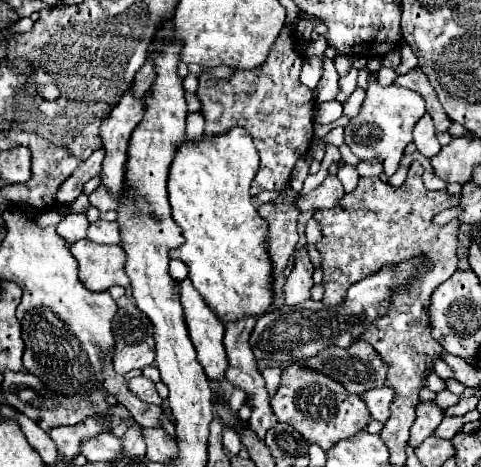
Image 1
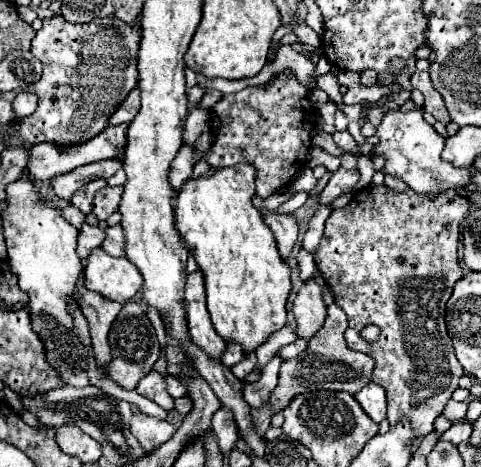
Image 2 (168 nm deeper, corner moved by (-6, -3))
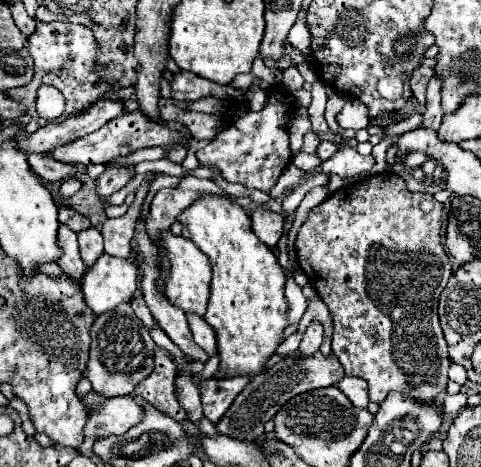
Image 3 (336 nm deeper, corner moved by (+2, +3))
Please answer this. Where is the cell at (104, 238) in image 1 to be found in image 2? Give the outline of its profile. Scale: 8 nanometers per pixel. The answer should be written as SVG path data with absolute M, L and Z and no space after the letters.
M120 225L106 229L106 239L102 243L102 249L114 257L124 257L124 233L120 231Z

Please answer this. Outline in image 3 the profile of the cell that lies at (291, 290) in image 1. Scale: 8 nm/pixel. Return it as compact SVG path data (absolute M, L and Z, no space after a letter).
M310 323L310 327L304 331L304 339L300 343L300 353L302 355L314 355L320 345L322 345L322 333L324 333L324 327L320 323Z

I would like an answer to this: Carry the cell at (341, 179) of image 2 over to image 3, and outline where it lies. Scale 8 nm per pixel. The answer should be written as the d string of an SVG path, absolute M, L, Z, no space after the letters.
M342 145L328 161L322 163L322 171L326 175L336 173L336 175L348 179L348 177L354 177L354 175L368 173L374 167L374 163L376 163L376 159L372 155L362 157L354 147Z

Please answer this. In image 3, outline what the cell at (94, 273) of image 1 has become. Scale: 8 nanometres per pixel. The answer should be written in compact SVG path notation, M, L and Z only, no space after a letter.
M102 255L82 277L86 305L94 315L112 311L116 305L130 301L138 289L138 267L130 259Z

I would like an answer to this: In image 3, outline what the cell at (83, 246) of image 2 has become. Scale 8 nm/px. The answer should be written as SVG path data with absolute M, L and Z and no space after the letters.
M90 227L82 233L78 233L78 243L80 243L80 253L82 253L82 261L92 267L96 263L96 259L104 253L102 247L102 235L96 227Z

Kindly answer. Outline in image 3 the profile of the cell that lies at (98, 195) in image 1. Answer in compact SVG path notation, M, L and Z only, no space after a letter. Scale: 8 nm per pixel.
M112 167L112 169L106 169L100 177L98 177L98 195L100 197L108 197L116 191L120 191L130 179L134 177L132 171L128 171L128 167Z

